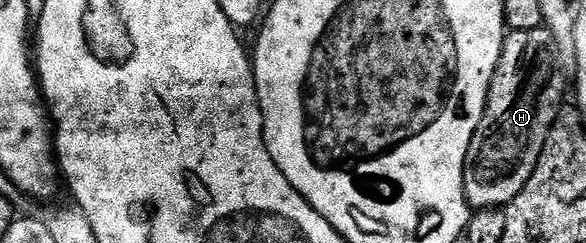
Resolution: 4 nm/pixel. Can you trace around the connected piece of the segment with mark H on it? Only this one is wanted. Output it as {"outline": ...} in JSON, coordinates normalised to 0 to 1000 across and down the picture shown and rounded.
{"outline":[[[925,111],[863,132],[824,481],[811,523],[794,658],[790,770],[802,864],[853,860],[892,786],[913,671],[920,671],[940,506],[966,412],[964,329],[968,305],[957,284],[940,128]]]}

